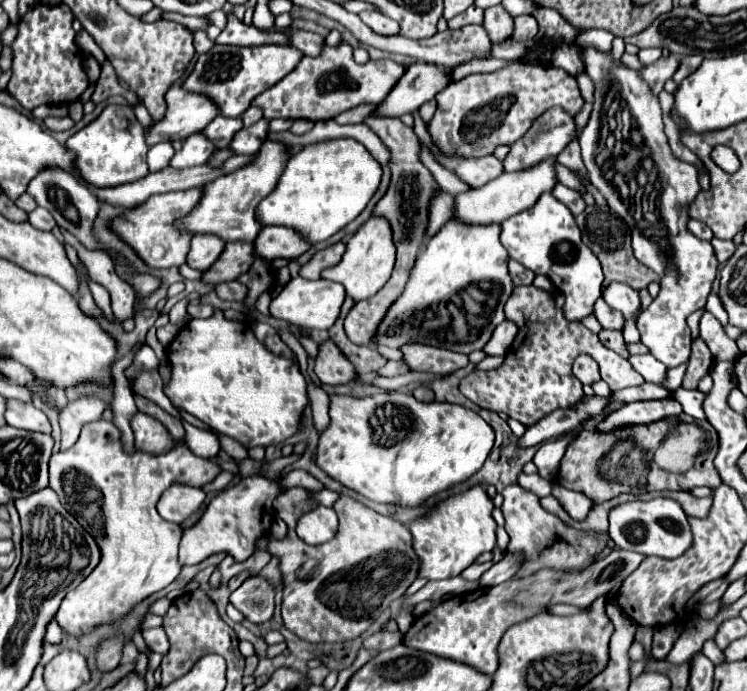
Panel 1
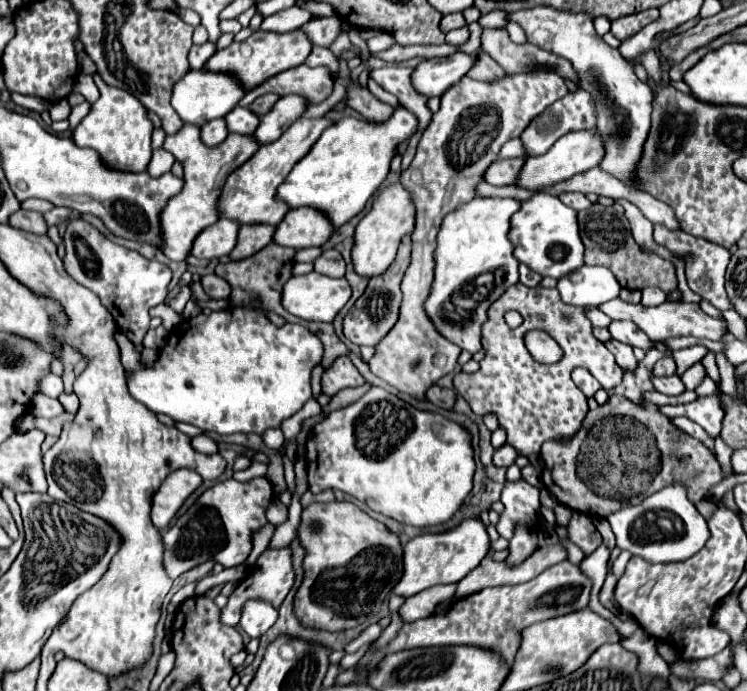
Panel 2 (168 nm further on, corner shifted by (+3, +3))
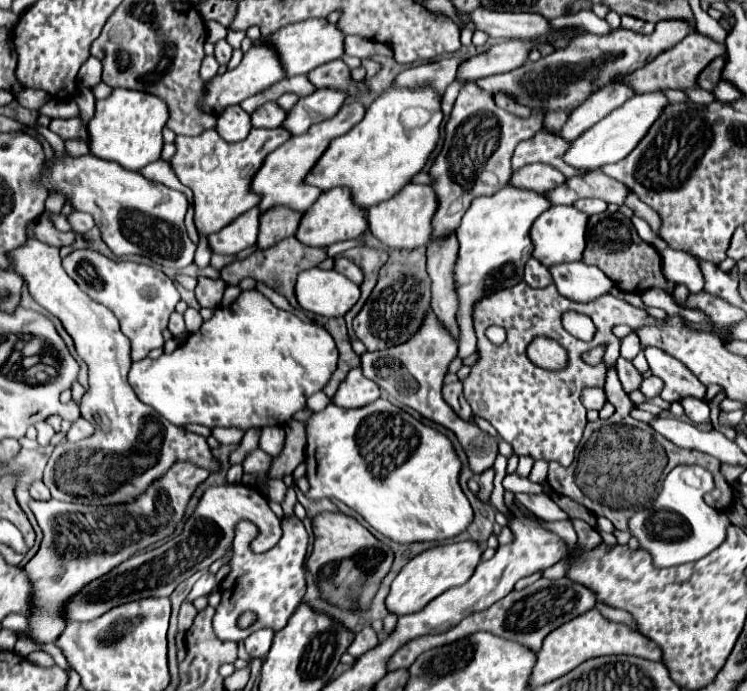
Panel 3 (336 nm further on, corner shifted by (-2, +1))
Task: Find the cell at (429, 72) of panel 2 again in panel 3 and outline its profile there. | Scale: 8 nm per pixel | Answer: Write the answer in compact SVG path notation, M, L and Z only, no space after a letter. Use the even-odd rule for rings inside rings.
M506 40L506 42L494 44L486 52L466 58L464 64L458 68L456 80L470 82L470 80L514 70L526 62L528 50L532 50L534 44L536 42L530 42L530 40Z

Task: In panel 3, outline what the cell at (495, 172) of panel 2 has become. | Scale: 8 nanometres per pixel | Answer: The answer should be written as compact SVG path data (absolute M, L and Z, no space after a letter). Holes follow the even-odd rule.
M528 164L528 166L522 166L520 170L514 170L508 184L520 190L534 190L542 194L546 190L560 186L564 180L566 176L548 164Z

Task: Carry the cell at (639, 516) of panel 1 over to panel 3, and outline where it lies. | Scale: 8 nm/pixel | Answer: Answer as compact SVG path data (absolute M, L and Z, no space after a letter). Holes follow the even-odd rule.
M676 466L664 480L660 496L650 510L636 512L628 526L640 548L652 554L656 568L670 568L686 562L696 562L710 554L726 540L726 528L730 524L726 512L714 510L704 502L704 494L714 488L712 474L702 466ZM668 524L668 538L666 538Z

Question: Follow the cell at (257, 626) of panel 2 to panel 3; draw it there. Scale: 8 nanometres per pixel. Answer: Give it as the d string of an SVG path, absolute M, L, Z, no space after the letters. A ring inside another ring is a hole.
M256 630L254 634L250 634L250 638L246 638L244 642L250 658L264 658L272 646L272 636L272 630Z

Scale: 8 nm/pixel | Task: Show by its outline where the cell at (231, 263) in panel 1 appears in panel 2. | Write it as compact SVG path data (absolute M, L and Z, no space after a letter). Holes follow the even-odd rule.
M243 224L239 230L239 240L235 250L231 252L231 260L243 260L265 248L273 242L275 226L271 224Z

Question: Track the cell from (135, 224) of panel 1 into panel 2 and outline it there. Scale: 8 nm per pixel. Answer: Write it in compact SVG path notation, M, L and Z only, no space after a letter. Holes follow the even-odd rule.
M185 124L185 128L177 134L171 134L165 138L163 148L171 152L181 164L185 172L185 186L183 192L169 200L167 208L161 212L161 230L163 230L163 254L171 260L185 260L193 240L197 234L207 228L209 224L215 224L219 220L217 202L221 196L221 188L227 180L227 176L245 164L259 148L259 142L253 140L253 136L243 134L229 134L227 140L223 140L217 146L205 146L201 144L201 128L197 124Z

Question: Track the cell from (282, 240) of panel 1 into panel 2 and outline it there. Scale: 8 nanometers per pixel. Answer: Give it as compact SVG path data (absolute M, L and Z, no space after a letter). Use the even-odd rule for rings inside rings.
M303 206L293 208L285 216L285 220L277 226L273 240L277 244L301 250L309 246L323 246L333 232L335 226L331 224L325 212L319 212L317 208L311 206Z

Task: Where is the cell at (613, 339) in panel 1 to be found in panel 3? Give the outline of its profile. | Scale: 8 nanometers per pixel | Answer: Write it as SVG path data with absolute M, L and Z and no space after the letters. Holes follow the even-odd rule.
M620 356L618 362L616 362L616 372L618 372L618 378L620 378L620 382L622 382L622 386L624 386L626 392L632 392L632 390L640 388L642 374L634 368L634 364L630 360L626 360L626 358Z

